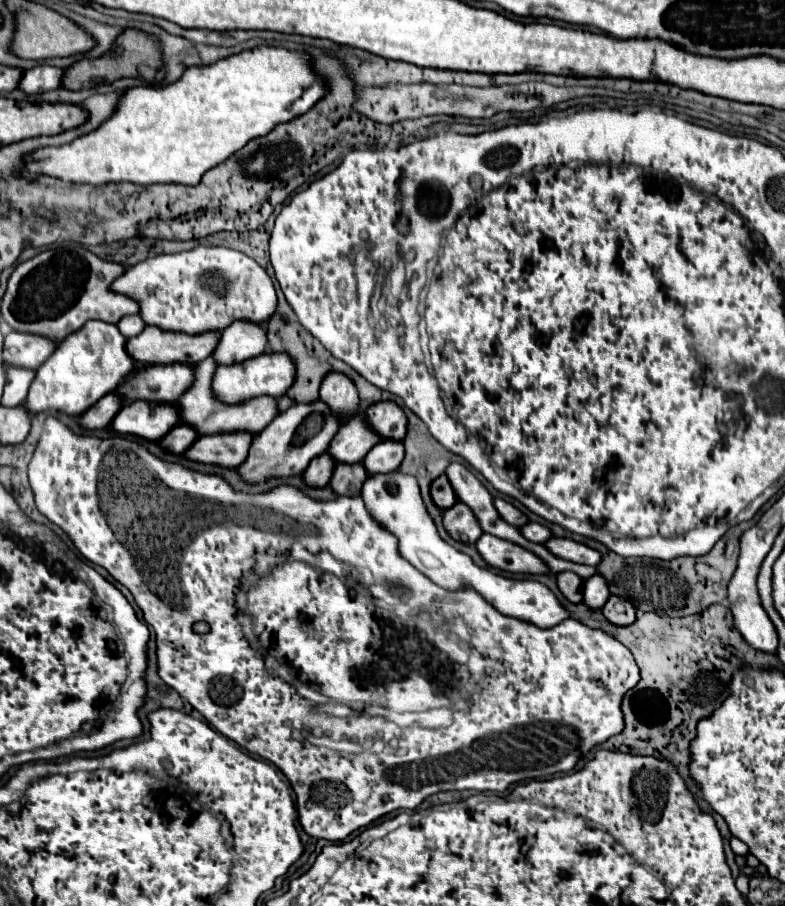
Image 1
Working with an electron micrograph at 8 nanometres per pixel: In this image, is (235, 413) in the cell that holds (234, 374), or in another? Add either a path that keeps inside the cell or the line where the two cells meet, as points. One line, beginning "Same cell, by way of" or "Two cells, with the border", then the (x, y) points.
Two cells, with the border (216, 395), (216, 398), (218, 400), (221, 400), (221, 403), (226, 404), (245, 403), (248, 402), (249, 399), (255, 399)

